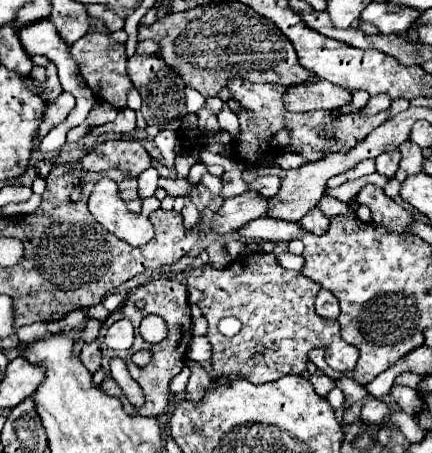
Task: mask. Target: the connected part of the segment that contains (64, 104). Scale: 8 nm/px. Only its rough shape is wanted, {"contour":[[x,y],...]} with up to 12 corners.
{"contour":[[63,91],[48,103],[38,140],[53,125],[63,122],[74,108],[76,100]]}

